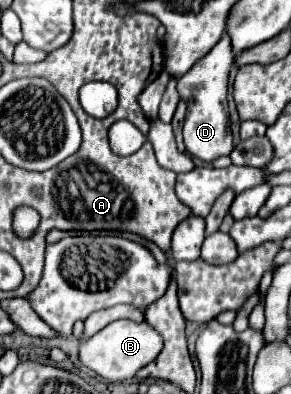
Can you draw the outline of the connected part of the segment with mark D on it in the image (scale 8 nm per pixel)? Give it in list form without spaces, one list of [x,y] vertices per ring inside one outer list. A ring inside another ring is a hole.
[[[224,32],[220,42],[202,60],[198,60],[188,74],[178,78],[178,94],[188,104],[184,120],[184,144],[186,152],[198,160],[214,162],[216,158],[234,150],[232,132],[228,128],[228,78],[234,62],[236,58],[232,52],[232,42],[228,40],[228,32]]]

